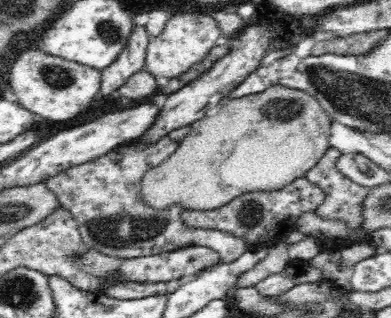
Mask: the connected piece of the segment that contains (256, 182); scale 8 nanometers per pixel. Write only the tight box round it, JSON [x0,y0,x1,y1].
[138,86,333,211]

